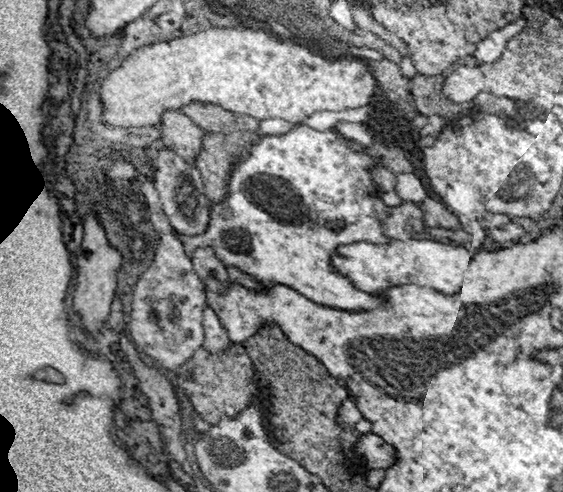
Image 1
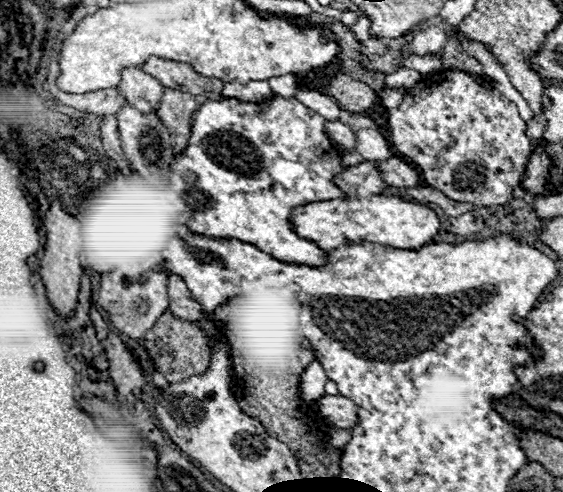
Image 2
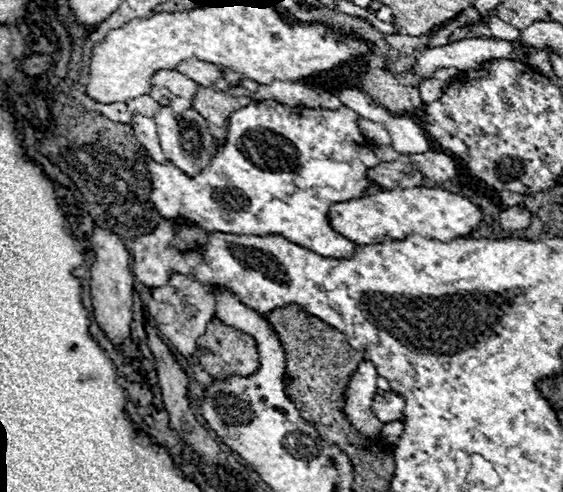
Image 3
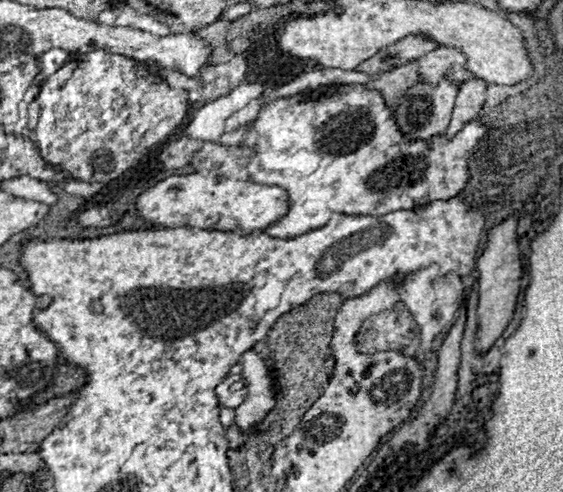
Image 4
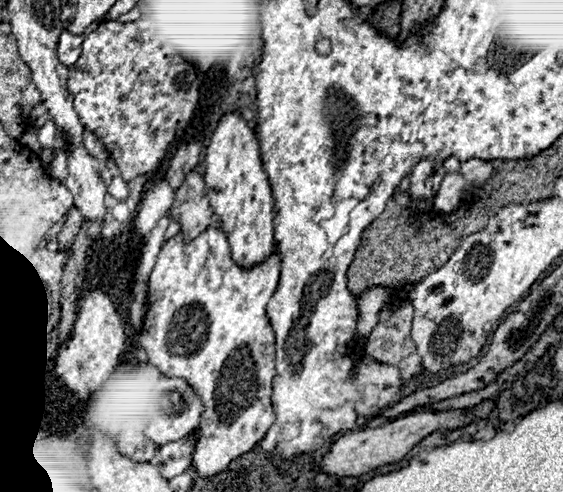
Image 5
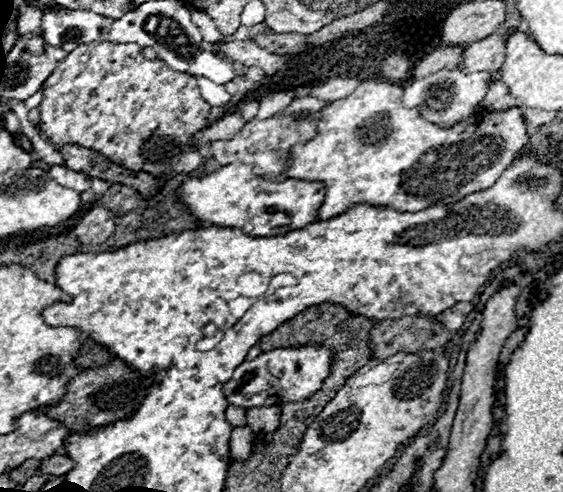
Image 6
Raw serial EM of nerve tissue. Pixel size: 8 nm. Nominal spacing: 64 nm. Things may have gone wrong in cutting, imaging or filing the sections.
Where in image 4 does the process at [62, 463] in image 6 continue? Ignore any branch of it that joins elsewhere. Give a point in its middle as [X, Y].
[28, 462]

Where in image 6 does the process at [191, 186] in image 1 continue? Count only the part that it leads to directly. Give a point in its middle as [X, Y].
[447, 96]

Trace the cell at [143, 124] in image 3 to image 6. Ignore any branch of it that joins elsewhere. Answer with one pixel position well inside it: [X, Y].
[497, 98]

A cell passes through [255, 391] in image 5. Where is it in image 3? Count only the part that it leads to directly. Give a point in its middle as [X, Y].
[251, 189]

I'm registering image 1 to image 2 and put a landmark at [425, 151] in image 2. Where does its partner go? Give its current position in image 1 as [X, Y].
[458, 189]

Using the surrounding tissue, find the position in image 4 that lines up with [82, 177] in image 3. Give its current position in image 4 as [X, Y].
[527, 157]

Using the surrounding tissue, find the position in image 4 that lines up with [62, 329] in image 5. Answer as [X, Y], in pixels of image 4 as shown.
[329, 3]

